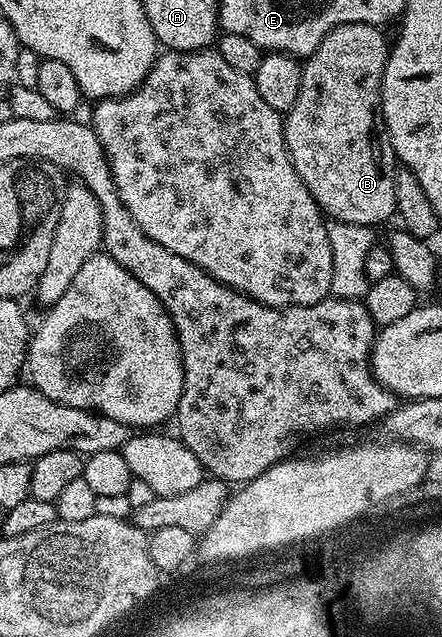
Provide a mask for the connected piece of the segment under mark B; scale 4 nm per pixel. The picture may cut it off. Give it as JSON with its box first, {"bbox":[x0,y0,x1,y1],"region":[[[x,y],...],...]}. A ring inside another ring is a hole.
{"bbox":[282,22,396,228],"region":[[[349,22],[343,26],[337,26],[334,30],[328,31],[324,40],[320,40],[320,48],[312,52],[309,58],[302,62],[302,79],[300,80],[300,96],[296,96],[296,104],[292,104],[290,110],[285,111],[284,125],[282,131],[286,137],[286,150],[290,153],[292,164],[304,180],[308,192],[316,200],[316,204],[321,208],[323,215],[327,219],[336,222],[347,222],[348,224],[360,224],[378,228],[381,222],[386,222],[389,218],[393,219],[396,214],[396,180],[394,172],[396,169],[396,159],[394,149],[390,143],[390,136],[386,133],[385,125],[380,124],[380,103],[382,100],[382,77],[386,67],[386,56],[388,53],[388,38],[382,35],[383,31],[377,26],[369,26],[363,22]]]}

